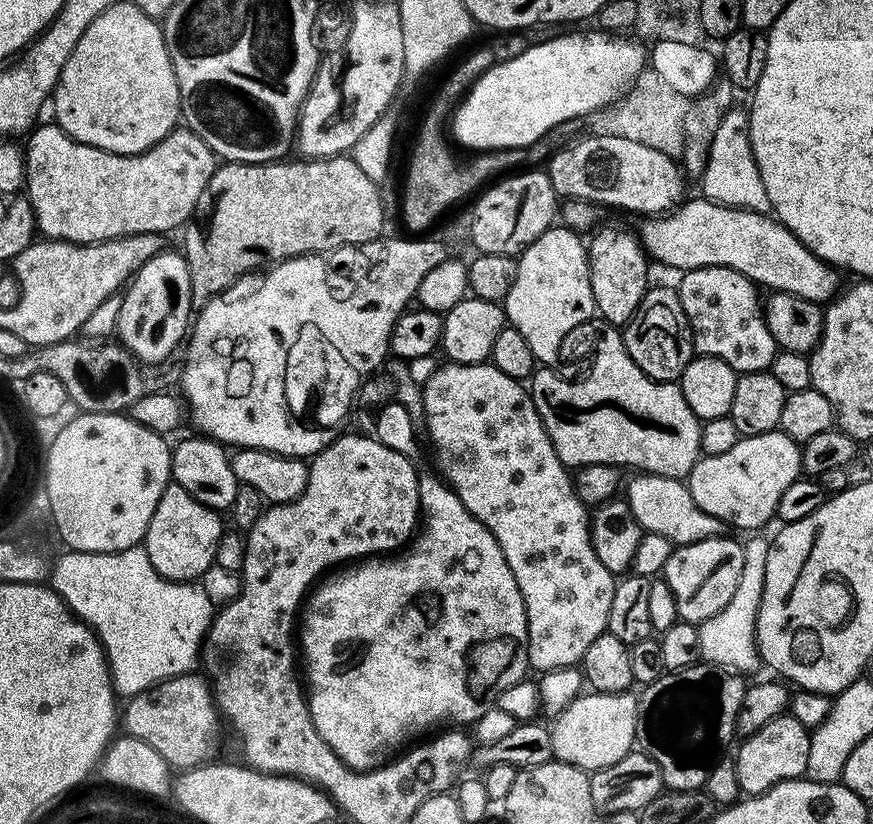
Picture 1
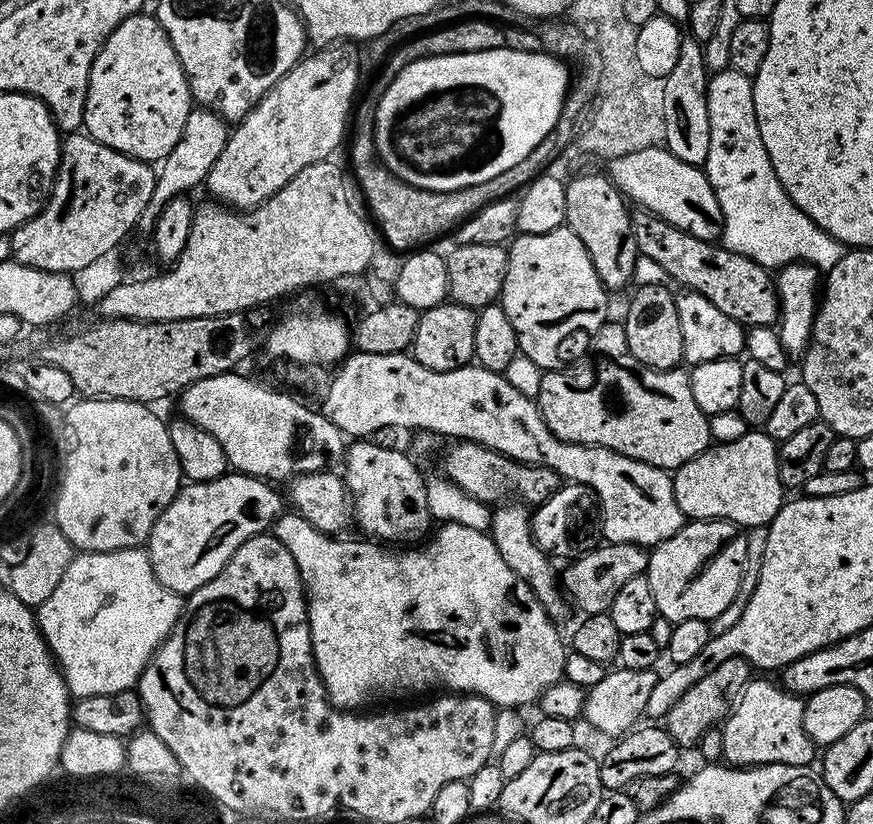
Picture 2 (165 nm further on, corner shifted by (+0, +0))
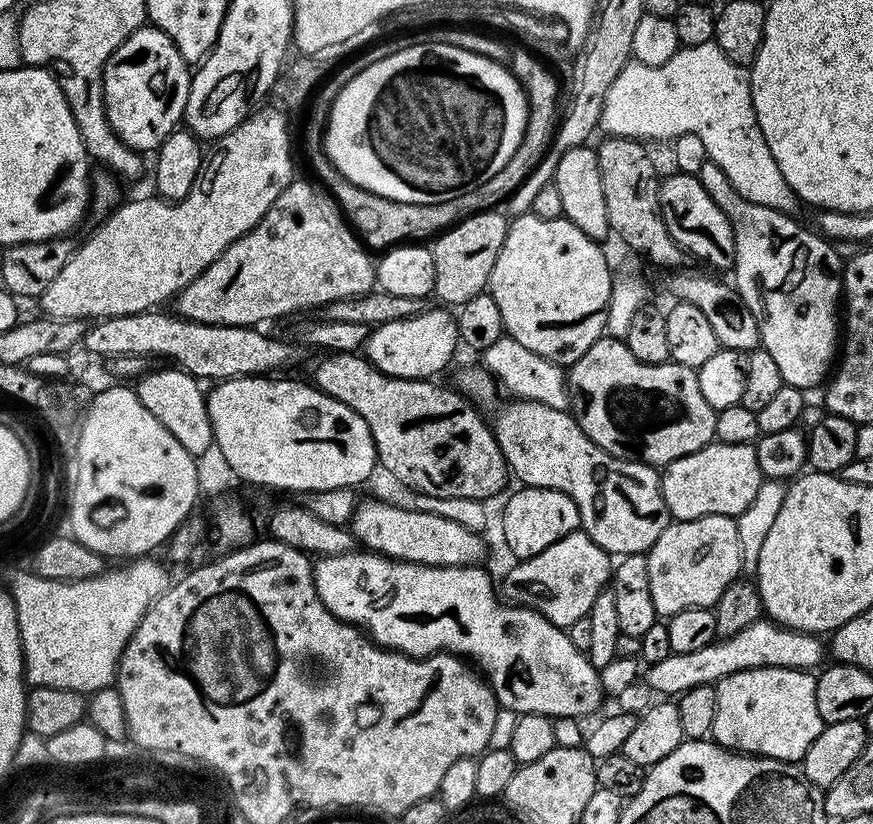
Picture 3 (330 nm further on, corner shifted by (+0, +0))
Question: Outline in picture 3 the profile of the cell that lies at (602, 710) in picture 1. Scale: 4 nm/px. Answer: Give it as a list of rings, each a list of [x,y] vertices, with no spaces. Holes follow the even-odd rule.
[[[762,618],[746,626],[738,634],[713,640],[712,643],[702,646],[702,650],[694,650],[690,654],[673,652],[672,655],[662,658],[662,662],[647,665],[648,684],[656,692],[665,692],[668,695],[665,697],[679,698],[683,692],[694,686],[707,684],[715,686],[722,678],[730,674],[738,674],[742,670],[755,668],[816,670],[826,660],[826,644],[825,641],[823,644],[820,640],[823,639],[819,635],[795,632],[792,628],[783,628],[778,623]]]

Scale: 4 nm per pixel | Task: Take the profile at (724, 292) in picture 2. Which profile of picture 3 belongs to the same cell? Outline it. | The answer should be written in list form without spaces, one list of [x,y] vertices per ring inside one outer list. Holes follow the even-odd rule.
[[[608,136],[596,148],[598,166],[602,174],[602,194],[606,194],[606,214],[608,215],[608,227],[626,247],[640,256],[645,256],[652,264],[660,268],[676,270],[686,260],[684,249],[674,242],[674,238],[668,229],[668,223],[660,209],[660,185],[661,181],[656,175],[656,170],[651,162],[652,153],[646,147],[643,148],[639,139],[630,136]]]

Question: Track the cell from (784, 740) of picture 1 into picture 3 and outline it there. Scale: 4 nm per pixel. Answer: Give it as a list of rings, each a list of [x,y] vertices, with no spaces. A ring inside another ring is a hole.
[[[799,668],[742,670],[722,678],[715,690],[718,714],[714,714],[711,739],[737,754],[800,762],[824,729],[824,719],[818,714],[816,676],[811,671]]]

